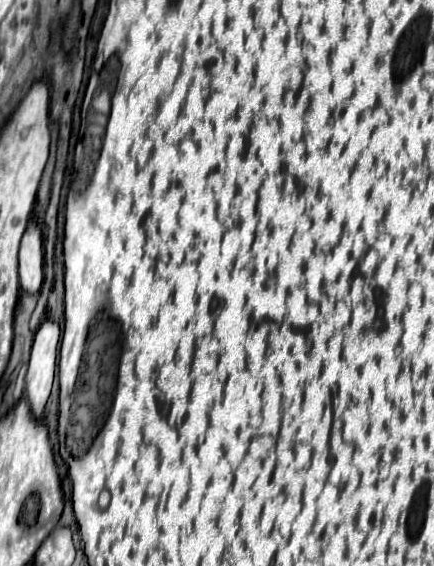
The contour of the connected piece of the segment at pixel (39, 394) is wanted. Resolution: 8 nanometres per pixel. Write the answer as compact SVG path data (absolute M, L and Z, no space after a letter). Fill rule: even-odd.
M45 320L35 334L29 370L25 378L25 394L29 398L31 412L37 420L41 420L45 404L51 396L51 386L55 380L55 370L57 370L59 342L61 342L59 324Z

